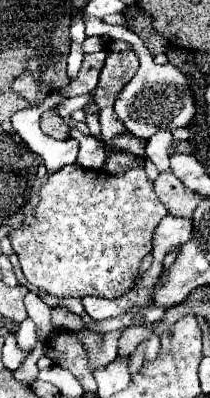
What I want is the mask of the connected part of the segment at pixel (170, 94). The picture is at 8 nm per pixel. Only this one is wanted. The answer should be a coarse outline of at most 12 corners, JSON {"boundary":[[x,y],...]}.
{"boundary":[[134,34],[136,76],[114,112],[140,138],[194,118],[188,78]]}

